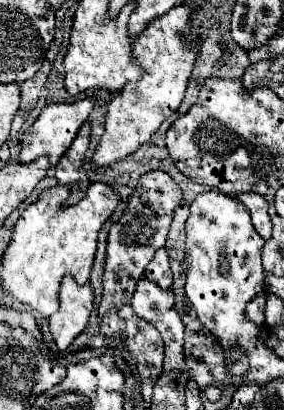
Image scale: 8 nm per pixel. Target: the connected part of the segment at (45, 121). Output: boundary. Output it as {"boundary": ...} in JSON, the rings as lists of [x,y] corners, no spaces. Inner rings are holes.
{"boundary":[[[79,100],[79,102],[61,102],[61,104],[49,104],[41,110],[39,118],[35,124],[25,132],[25,138],[21,140],[21,150],[19,150],[19,162],[29,164],[39,156],[49,158],[49,166],[55,168],[59,158],[65,154],[65,150],[71,146],[77,130],[81,124],[87,120],[89,112],[93,110],[93,100]]]}

